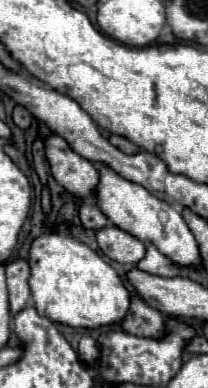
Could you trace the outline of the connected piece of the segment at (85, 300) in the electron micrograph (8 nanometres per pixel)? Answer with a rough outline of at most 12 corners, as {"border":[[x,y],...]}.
{"border":[[75,237],[29,251],[37,313],[69,327],[125,321],[131,293]]}

